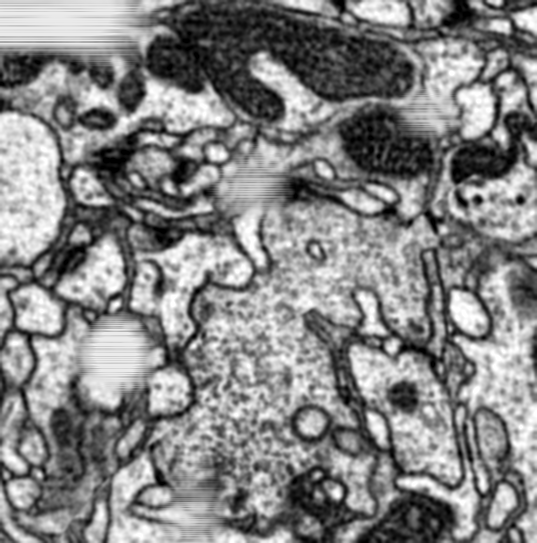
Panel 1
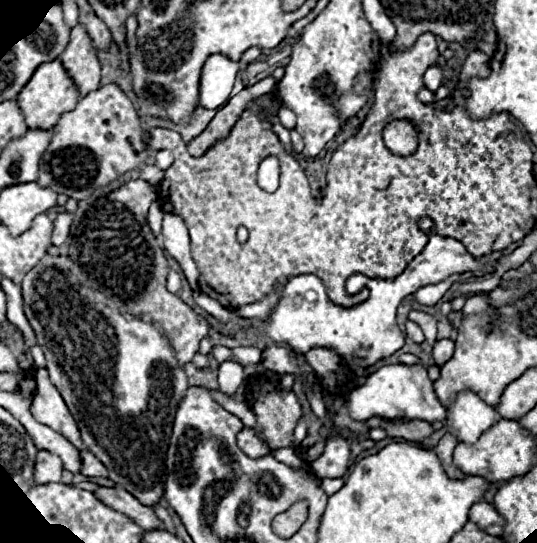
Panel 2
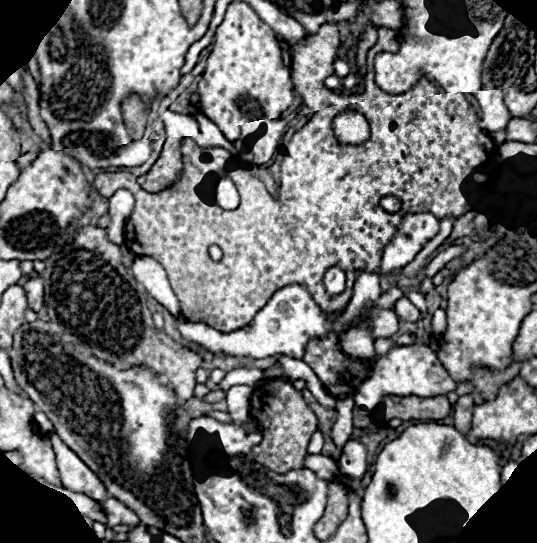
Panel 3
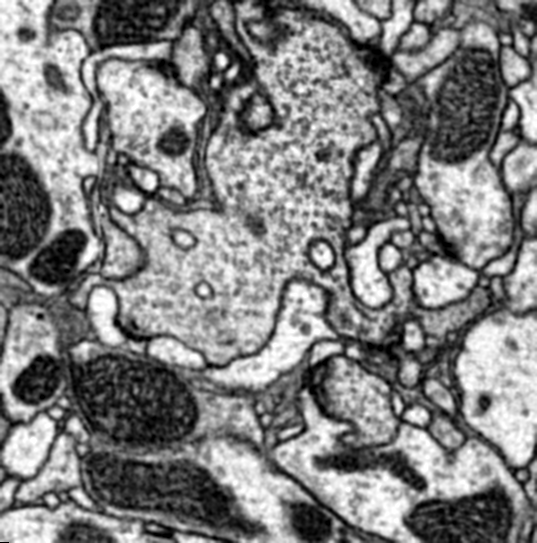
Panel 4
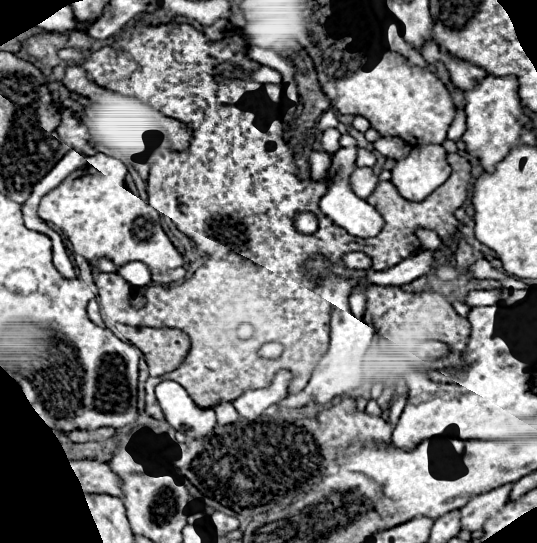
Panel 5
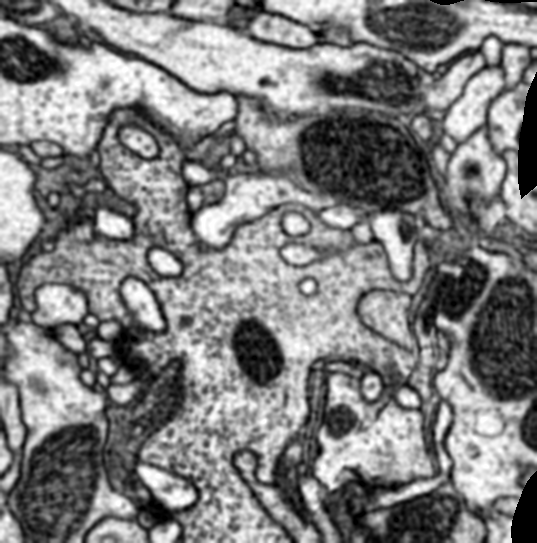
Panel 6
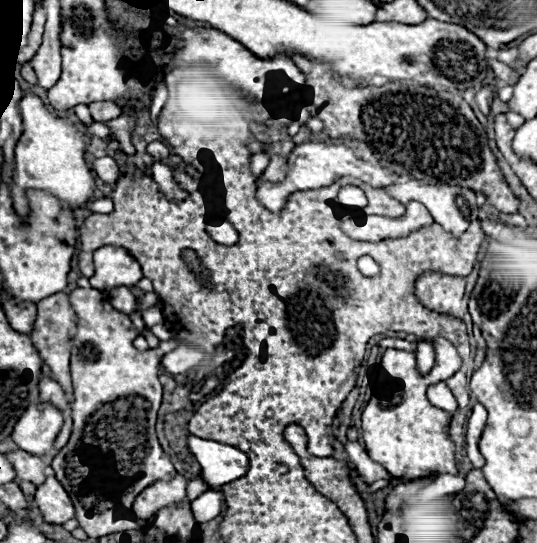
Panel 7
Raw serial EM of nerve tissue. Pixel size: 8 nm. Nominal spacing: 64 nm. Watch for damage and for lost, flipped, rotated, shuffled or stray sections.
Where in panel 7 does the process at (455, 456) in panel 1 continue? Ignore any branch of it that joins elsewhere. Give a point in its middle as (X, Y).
(405, 433)

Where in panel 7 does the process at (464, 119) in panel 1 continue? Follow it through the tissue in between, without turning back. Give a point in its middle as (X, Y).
(534, 89)

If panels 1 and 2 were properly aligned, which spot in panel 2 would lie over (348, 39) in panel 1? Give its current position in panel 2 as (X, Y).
(58, 347)

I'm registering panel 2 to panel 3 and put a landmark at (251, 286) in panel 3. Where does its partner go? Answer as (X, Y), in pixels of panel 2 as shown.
(268, 272)

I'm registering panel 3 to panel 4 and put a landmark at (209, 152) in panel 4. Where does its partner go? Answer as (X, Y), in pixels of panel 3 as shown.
(295, 137)

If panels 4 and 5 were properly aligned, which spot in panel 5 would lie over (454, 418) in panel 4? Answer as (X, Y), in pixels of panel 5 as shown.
(505, 278)

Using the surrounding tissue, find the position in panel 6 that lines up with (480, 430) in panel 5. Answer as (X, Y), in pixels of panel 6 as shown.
(155, 78)

